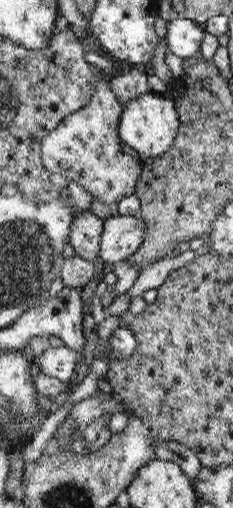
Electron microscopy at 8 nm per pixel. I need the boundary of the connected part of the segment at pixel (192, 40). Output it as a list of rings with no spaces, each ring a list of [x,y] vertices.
[[[178,18],[168,23],[167,44],[181,58],[196,58],[201,55],[205,41],[205,29],[191,19]]]

